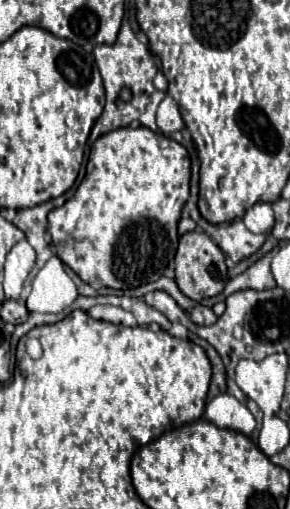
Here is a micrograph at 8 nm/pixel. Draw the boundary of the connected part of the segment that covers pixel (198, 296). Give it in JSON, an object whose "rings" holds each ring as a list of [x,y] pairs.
{"rings":[[[194,230],[186,232],[180,242],[174,258],[175,282],[178,288],[192,300],[200,302],[202,298],[212,298],[224,290],[224,284],[228,282],[226,274],[226,264],[224,264],[224,254],[222,250],[210,240],[208,234]]]}

